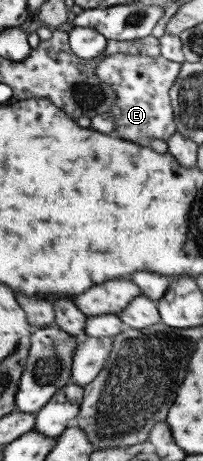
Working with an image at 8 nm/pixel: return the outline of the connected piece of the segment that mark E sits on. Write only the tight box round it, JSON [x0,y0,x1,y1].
[96,54,180,147]

